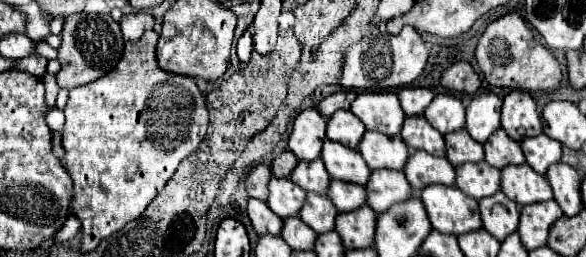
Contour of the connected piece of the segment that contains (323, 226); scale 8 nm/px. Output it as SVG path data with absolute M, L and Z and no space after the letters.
M307 194L305 206L301 208L299 218L311 226L317 234L331 232L335 228L335 218L337 218L337 208L333 208L333 202L329 202L327 196L319 194Z

